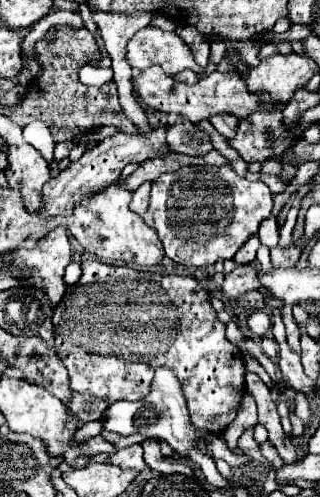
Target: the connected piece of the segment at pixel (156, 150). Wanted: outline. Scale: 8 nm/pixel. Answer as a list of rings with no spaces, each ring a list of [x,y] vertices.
[[[159,126],[159,128],[153,128],[153,132],[149,132],[147,136],[143,134],[113,134],[105,140],[101,140],[97,146],[89,148],[79,160],[73,160],[65,170],[61,170],[61,174],[57,178],[51,178],[47,182],[47,186],[43,188],[43,200],[45,200],[45,208],[41,212],[37,212],[39,216],[57,216],[57,214],[67,214],[71,212],[73,204],[103,190],[105,186],[113,184],[115,180],[119,180],[119,174],[121,170],[131,164],[131,162],[145,162],[149,158],[155,158],[155,156],[163,156],[163,154],[169,154],[169,148],[167,148],[167,142],[165,142],[165,132],[167,132],[167,126]]]

